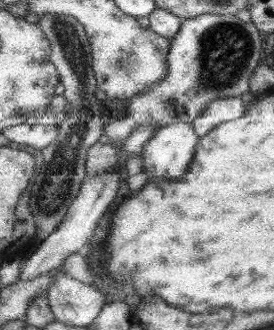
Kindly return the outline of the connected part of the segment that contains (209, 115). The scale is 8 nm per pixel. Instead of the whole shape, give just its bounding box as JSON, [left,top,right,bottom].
[193,96,247,138]

